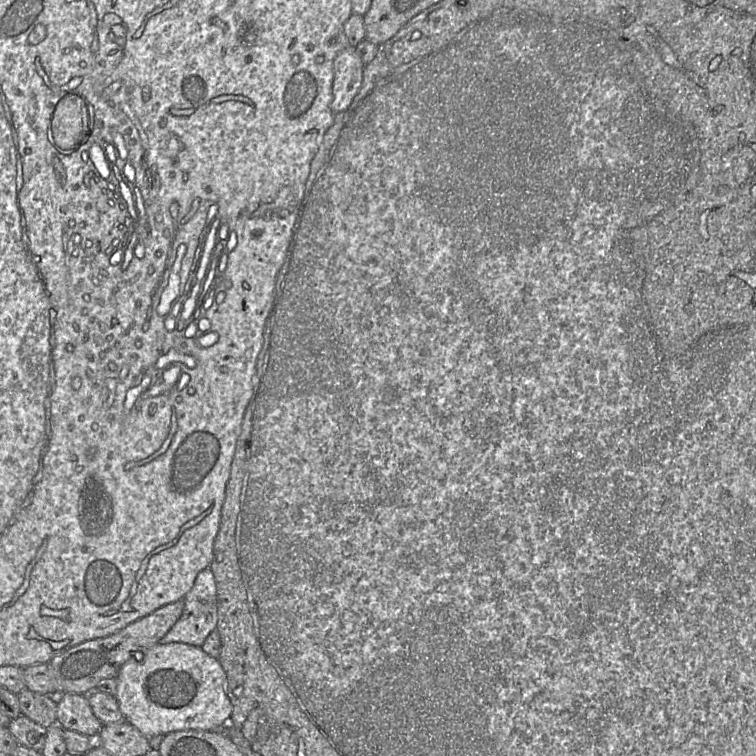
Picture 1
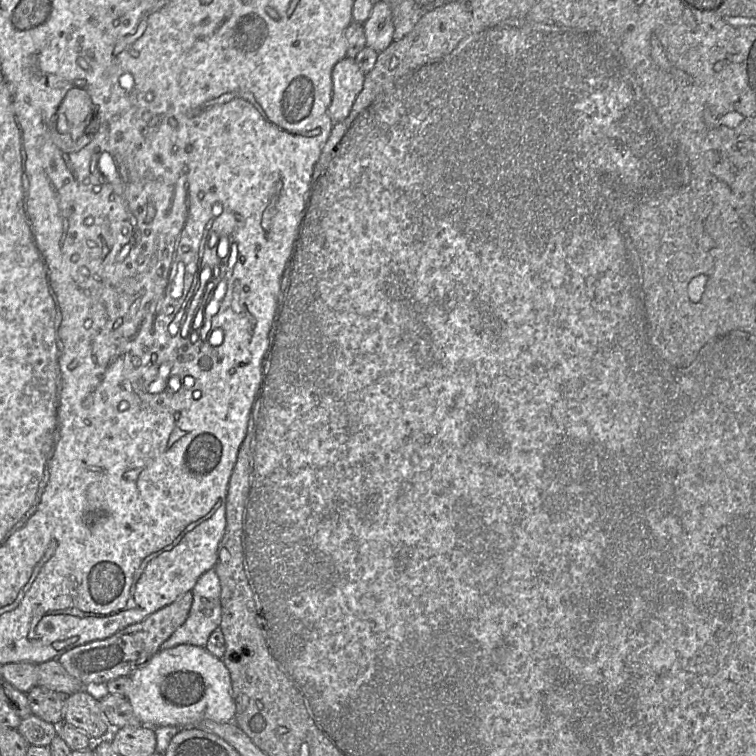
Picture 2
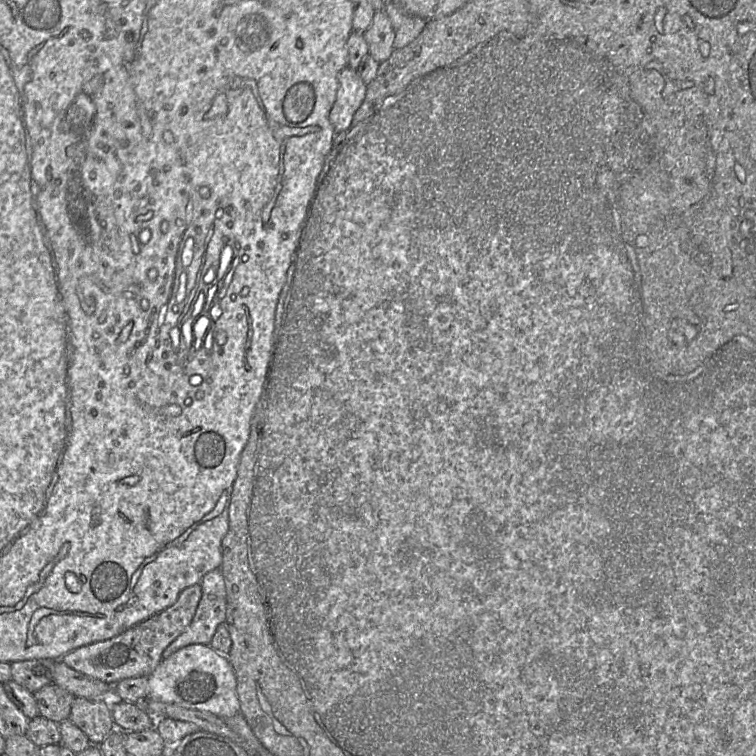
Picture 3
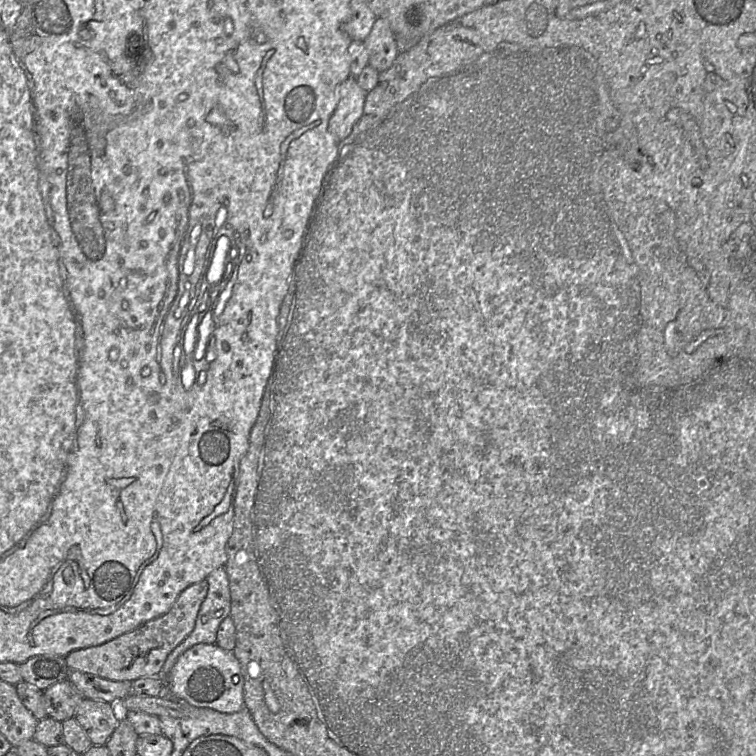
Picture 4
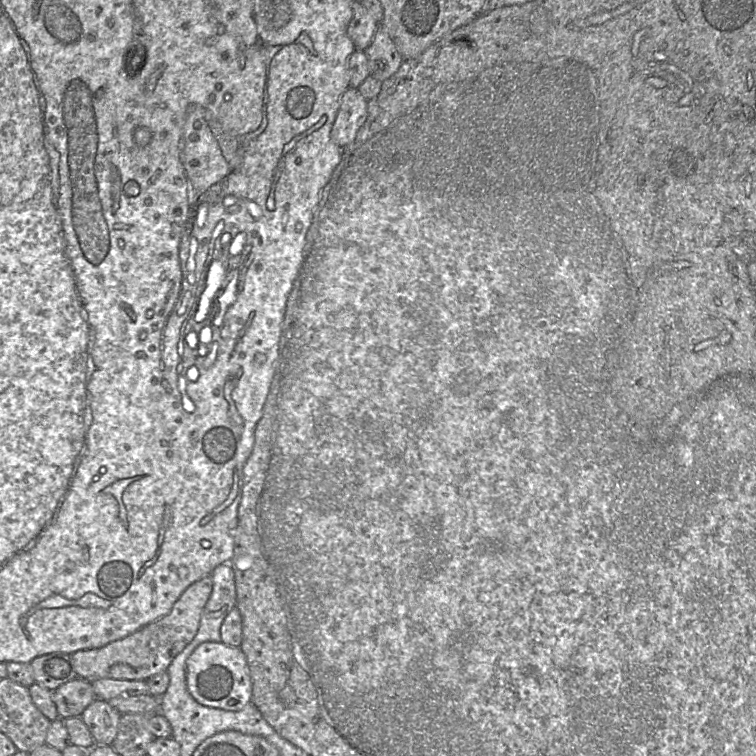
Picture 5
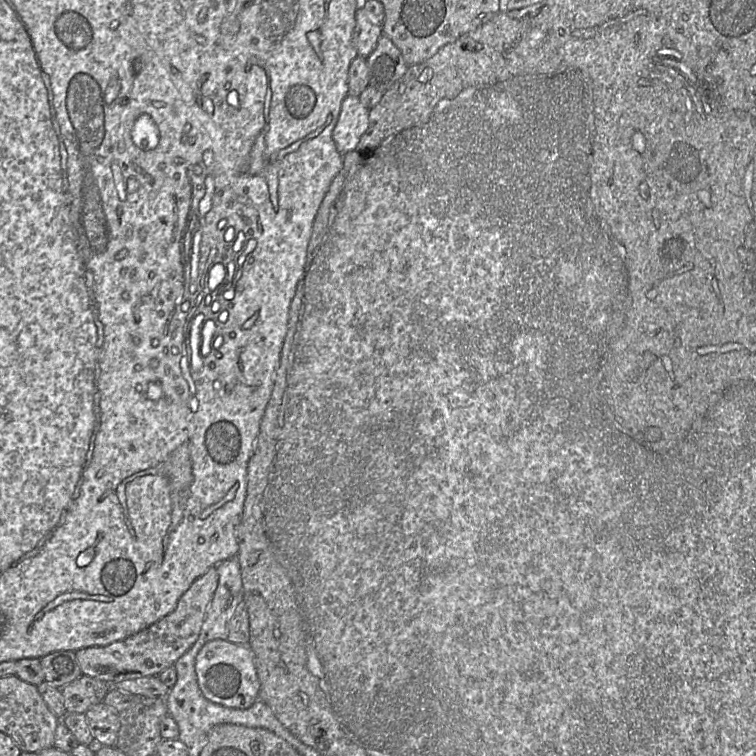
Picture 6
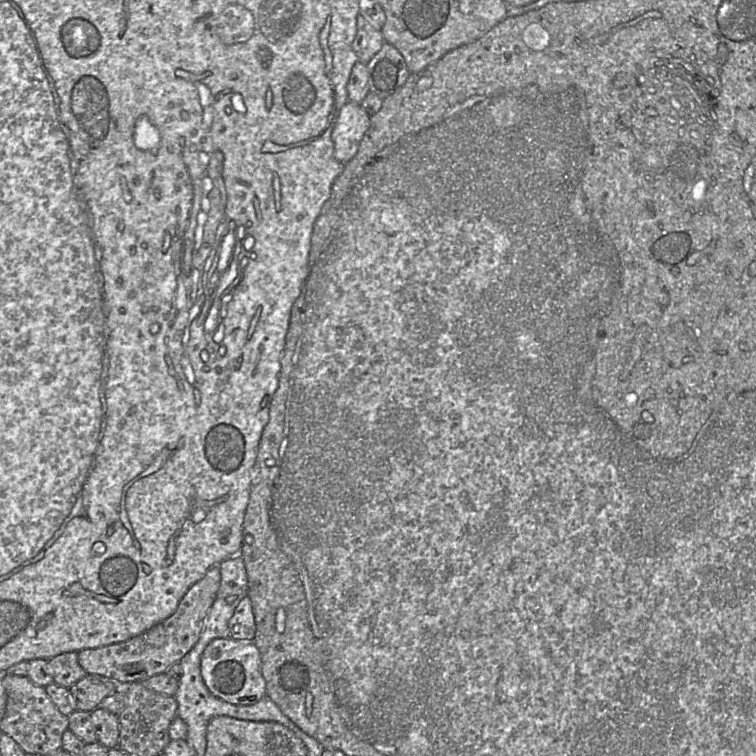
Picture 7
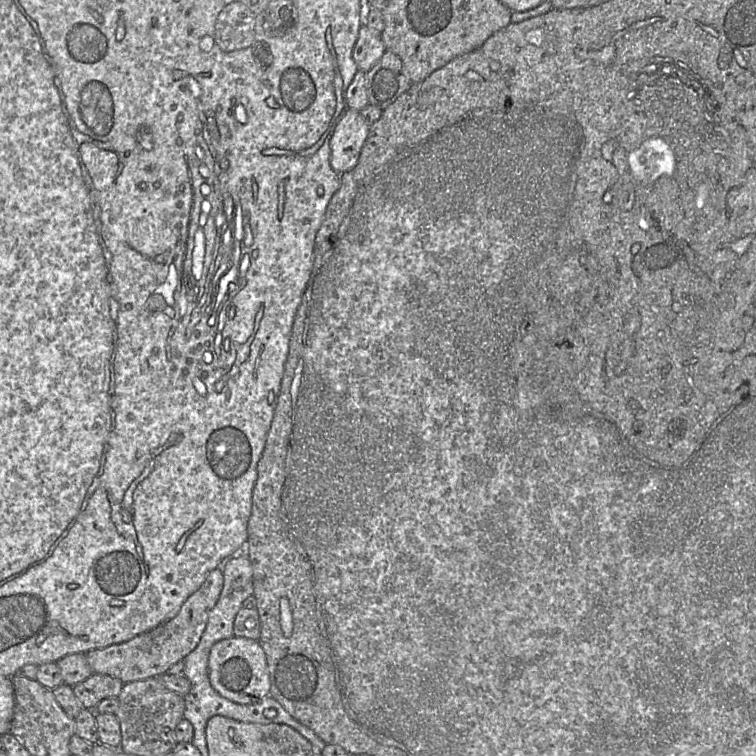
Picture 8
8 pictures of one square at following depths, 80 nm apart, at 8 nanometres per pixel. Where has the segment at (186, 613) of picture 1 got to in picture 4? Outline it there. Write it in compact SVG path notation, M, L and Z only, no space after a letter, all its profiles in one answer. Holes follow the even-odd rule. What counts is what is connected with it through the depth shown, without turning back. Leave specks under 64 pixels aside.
M224 567L212 571L207 579L208 592L198 612L193 631L168 655L161 676L167 678L179 656L200 643L215 644L220 623L230 615L229 579Z

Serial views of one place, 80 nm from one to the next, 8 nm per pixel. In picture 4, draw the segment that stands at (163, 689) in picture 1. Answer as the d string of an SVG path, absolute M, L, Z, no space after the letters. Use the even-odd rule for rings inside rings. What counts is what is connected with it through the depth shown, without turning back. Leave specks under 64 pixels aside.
M200 643L186 650L177 659L165 682L168 695L194 707L211 708L222 713L235 713L245 707L240 663L233 652L216 644Z

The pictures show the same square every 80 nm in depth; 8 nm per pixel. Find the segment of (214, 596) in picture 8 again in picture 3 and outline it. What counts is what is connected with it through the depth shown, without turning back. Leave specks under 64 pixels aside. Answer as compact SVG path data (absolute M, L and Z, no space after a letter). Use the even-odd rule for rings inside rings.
M200 584L190 586L184 589L179 594L176 602L165 610L125 630L124 632L113 638L93 642L91 644L76 648L64 655L61 660L70 668L73 668L78 672L81 672L85 675L91 676L108 684L116 684L117 682L125 678L140 676L148 677L160 664L161 660L163 659L162 654L167 646L172 641L174 641L181 633L183 633L191 623L201 596L202 589Z

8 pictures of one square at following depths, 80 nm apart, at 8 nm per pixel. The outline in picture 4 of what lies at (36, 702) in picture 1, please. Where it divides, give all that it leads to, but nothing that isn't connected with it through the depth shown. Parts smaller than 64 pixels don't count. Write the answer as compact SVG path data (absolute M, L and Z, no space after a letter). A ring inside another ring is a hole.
M69 680L58 682L43 691L48 717L63 722L75 716L77 706L84 699Z

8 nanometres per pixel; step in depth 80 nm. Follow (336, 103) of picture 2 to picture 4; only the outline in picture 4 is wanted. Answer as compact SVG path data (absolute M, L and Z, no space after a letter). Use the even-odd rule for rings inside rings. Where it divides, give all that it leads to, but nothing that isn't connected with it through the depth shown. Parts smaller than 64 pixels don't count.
M354 76L340 85L340 98L328 122L328 130L336 140L342 141L351 134L362 116L366 94Z

